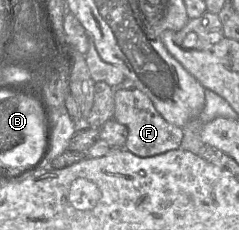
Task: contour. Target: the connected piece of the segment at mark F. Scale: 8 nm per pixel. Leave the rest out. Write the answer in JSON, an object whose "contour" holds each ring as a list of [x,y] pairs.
{"contour":[[[115,88],[115,112],[113,119],[125,125],[128,136],[124,145],[126,150],[140,157],[150,157],[170,150],[179,149],[183,129],[167,122],[154,107],[150,98],[139,89]]]}

